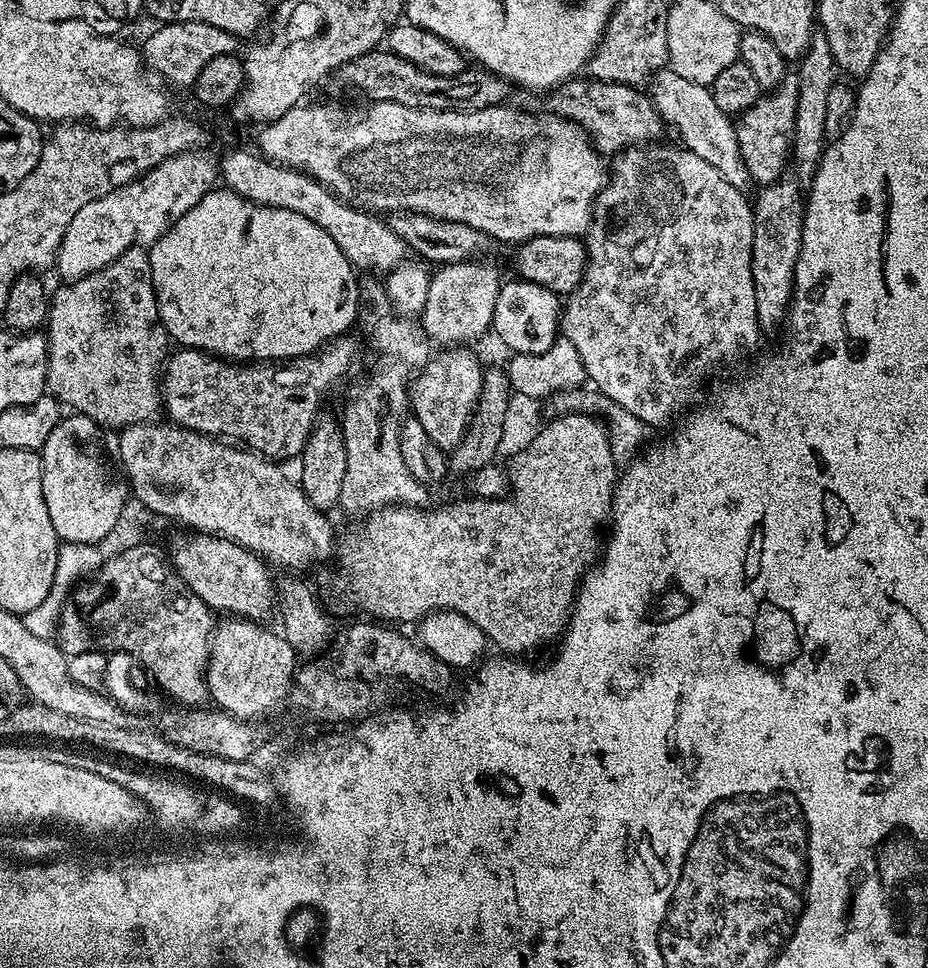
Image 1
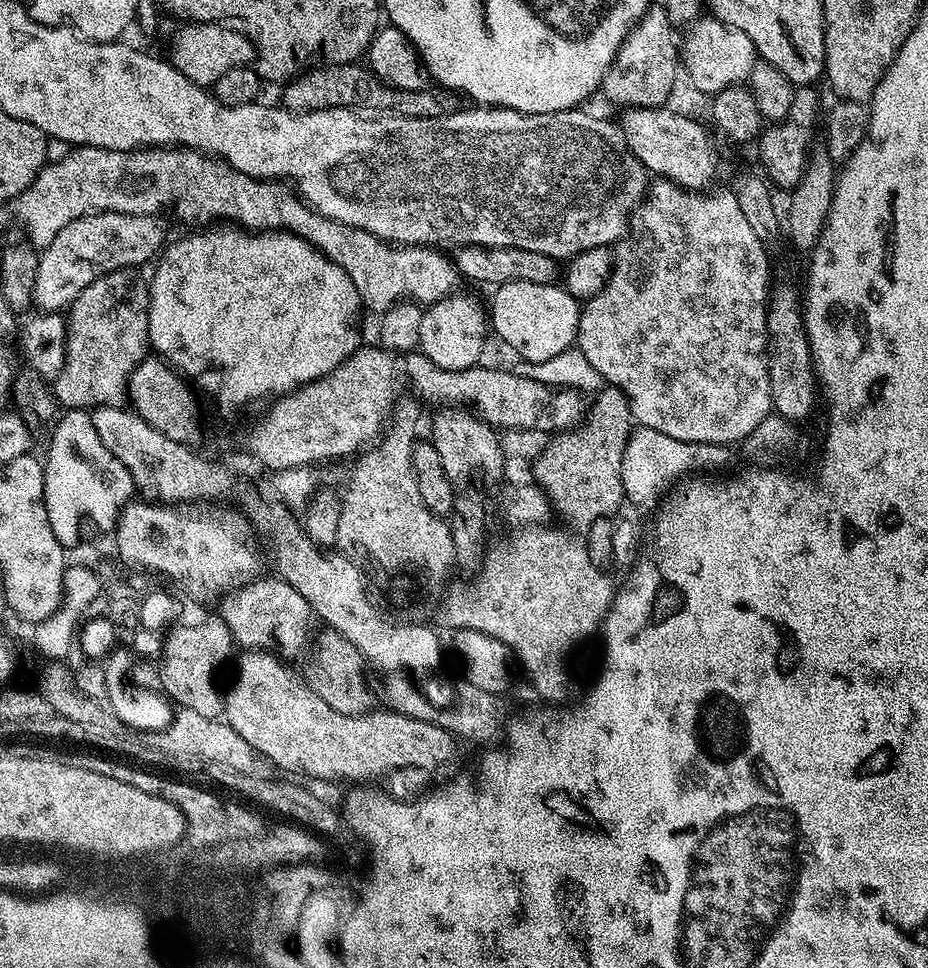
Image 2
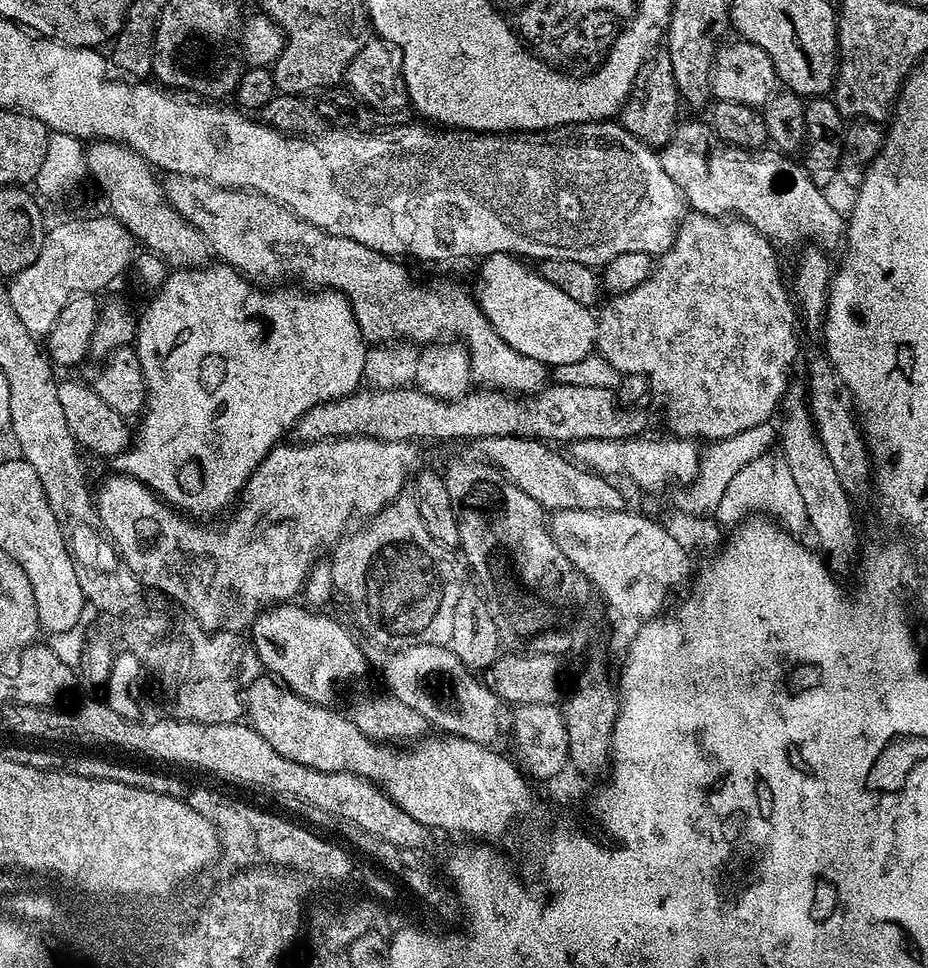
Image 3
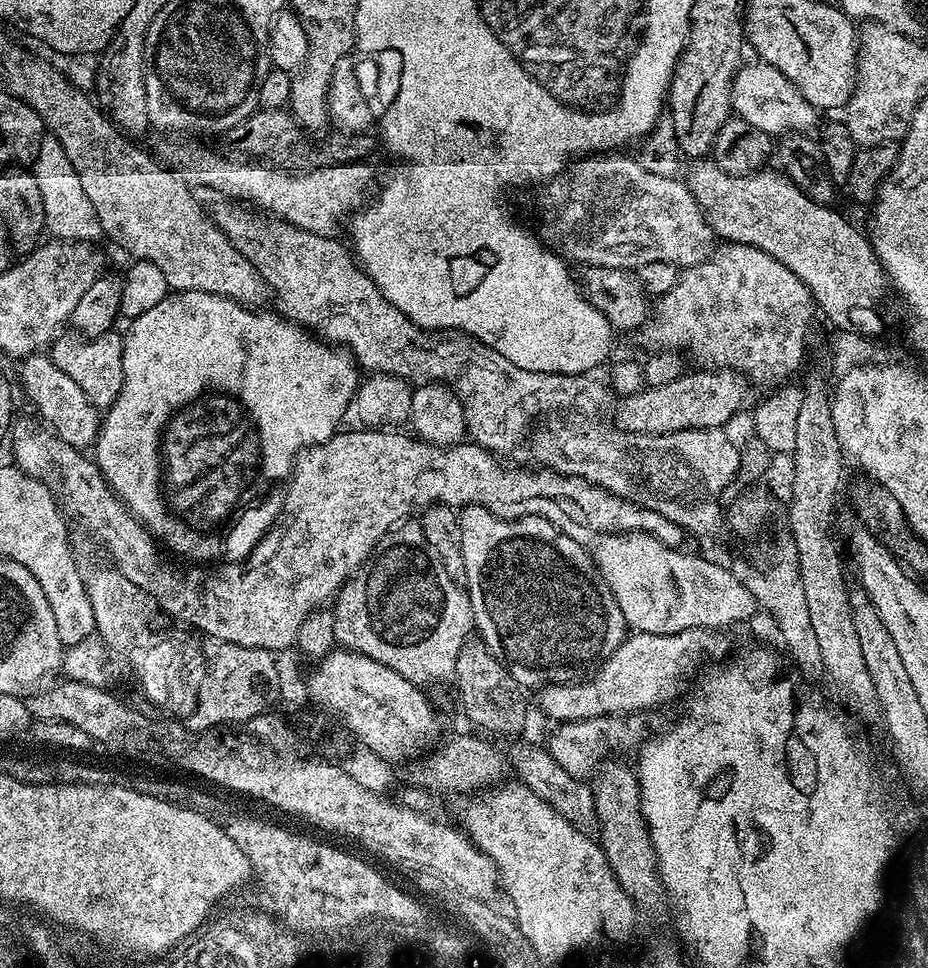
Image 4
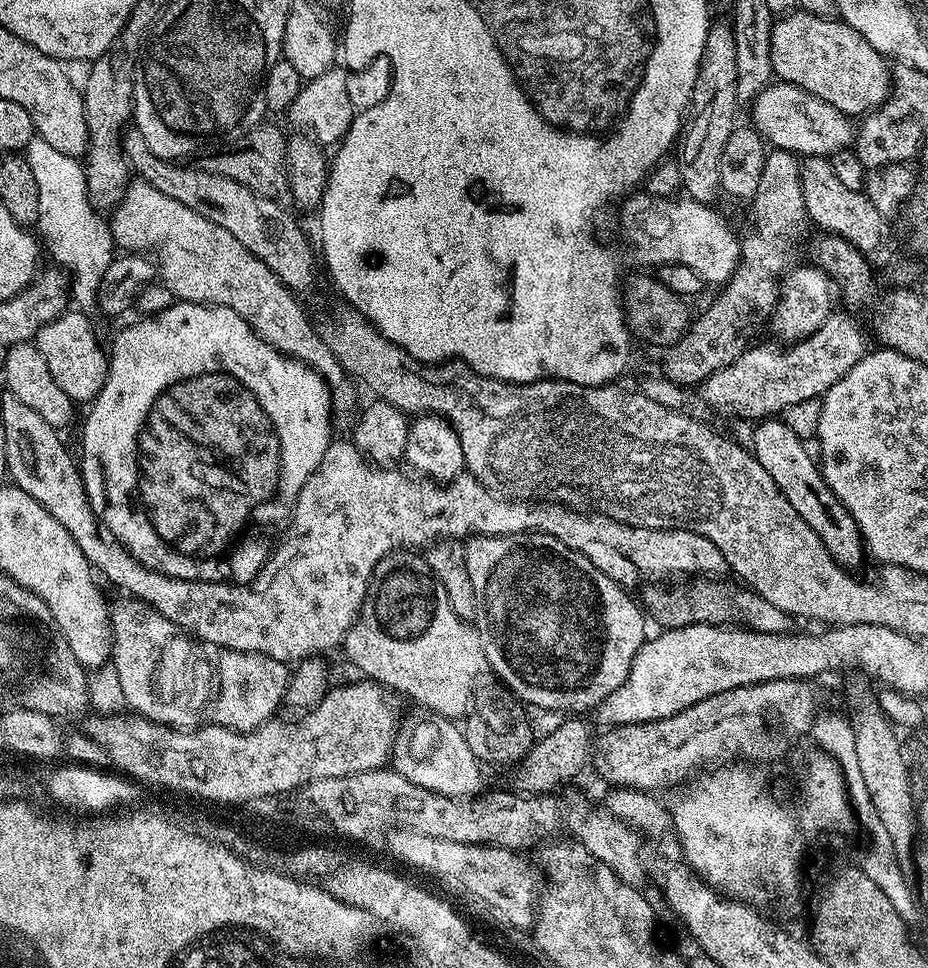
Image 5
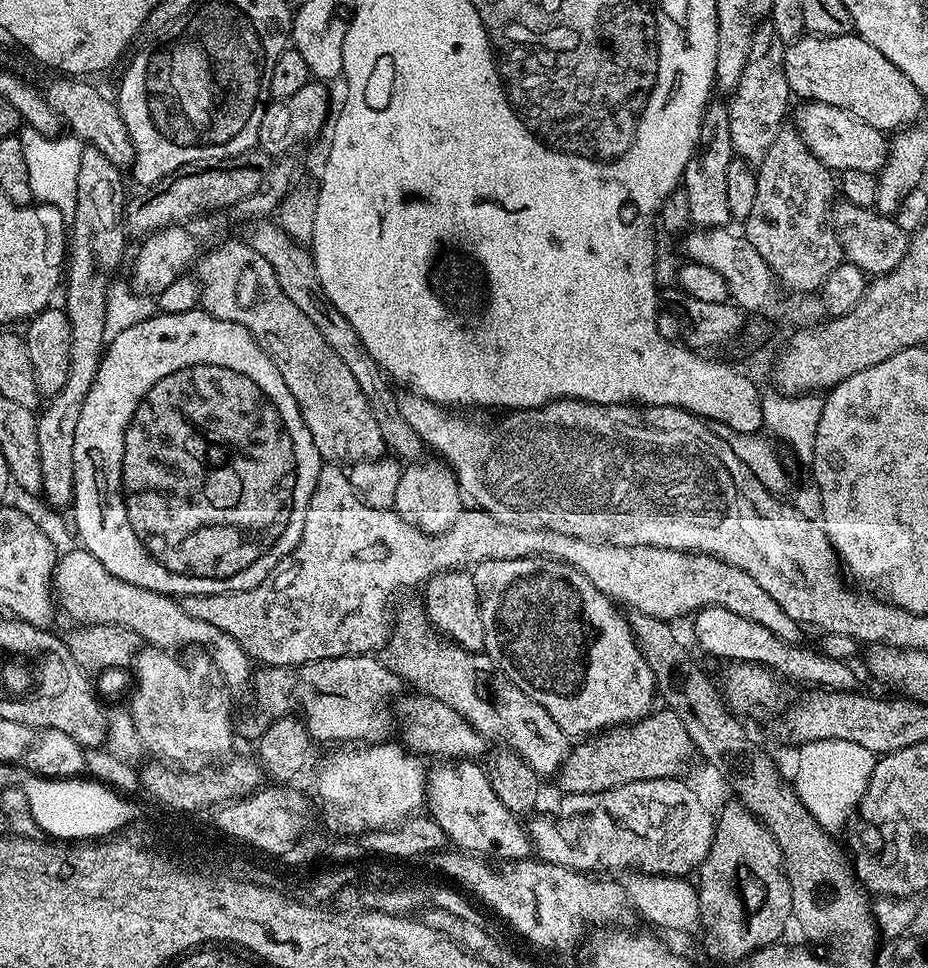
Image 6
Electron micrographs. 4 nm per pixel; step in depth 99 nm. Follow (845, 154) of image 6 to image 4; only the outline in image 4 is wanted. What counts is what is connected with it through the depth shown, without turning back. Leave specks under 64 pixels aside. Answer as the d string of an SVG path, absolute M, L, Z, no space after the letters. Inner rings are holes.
M763 62L745 63L737 72L732 83L732 111L742 117L750 126L758 126L758 130L766 130L766 134L779 138L785 134L808 134L816 124L818 109L774 66Z

